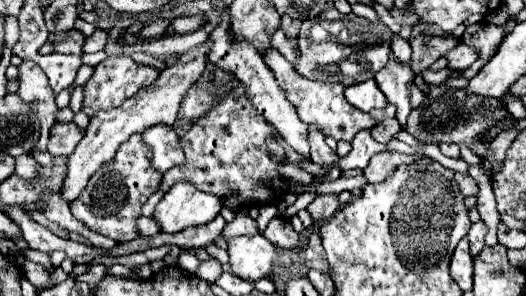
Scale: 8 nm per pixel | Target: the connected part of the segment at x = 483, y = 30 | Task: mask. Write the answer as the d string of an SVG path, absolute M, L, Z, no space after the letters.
M478 22L478 24L472 24L466 28L462 42L476 48L480 58L490 60L494 56L496 46L502 42L502 38L504 38L504 26Z

